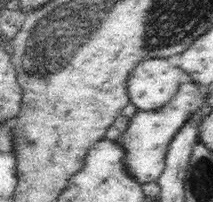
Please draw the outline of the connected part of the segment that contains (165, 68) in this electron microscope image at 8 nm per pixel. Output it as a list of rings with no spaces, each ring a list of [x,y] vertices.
[[[164,58],[139,62],[126,81],[130,102],[142,111],[162,108],[185,81],[185,72]]]

